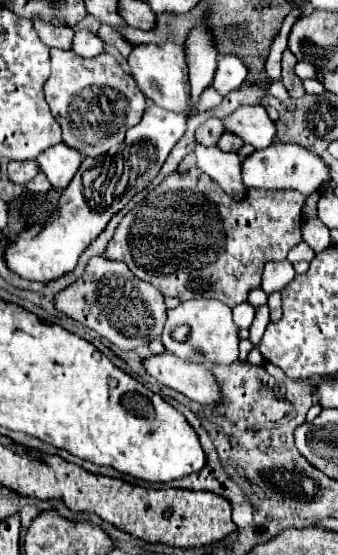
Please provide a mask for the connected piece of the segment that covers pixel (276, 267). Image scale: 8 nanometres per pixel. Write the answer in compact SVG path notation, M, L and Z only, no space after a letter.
M270 261L262 275L262 289L270 295L282 291L294 279L294 267L290 261Z

